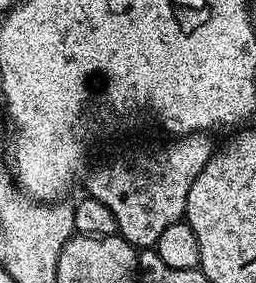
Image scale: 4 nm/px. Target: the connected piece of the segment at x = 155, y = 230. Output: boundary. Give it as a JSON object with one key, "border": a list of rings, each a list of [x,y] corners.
{"border":[[[206,132],[183,134],[170,140],[167,146],[142,150],[131,158],[118,158],[99,170],[91,169],[85,193],[112,211],[112,216],[116,216],[118,234],[133,246],[157,247],[161,234],[171,224],[185,219],[192,180],[204,172],[204,164],[208,164],[216,149],[216,143],[210,138],[213,137]]]}

